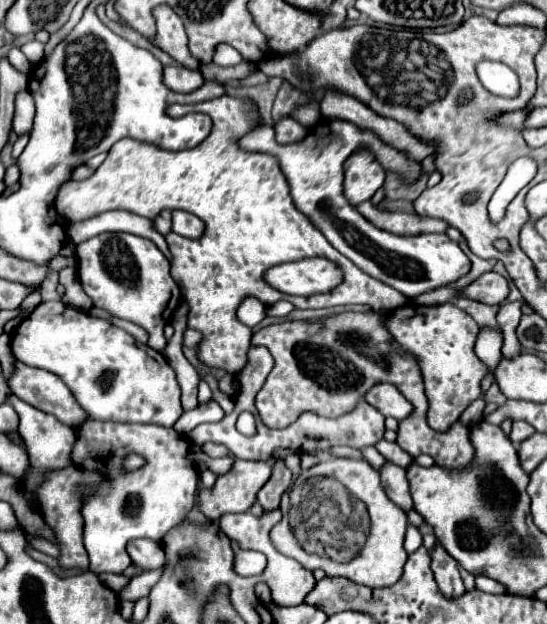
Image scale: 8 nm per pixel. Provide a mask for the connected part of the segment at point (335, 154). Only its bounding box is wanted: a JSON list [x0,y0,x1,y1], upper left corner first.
[238,118,470,298]

